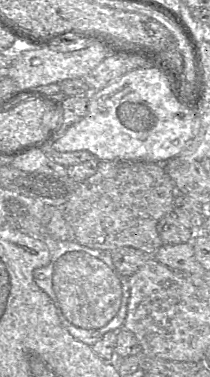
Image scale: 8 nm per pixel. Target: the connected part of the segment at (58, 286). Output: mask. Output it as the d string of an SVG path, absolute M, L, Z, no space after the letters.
M74 240L50 241L51 260L48 265L34 270L35 283L52 300L59 319L68 332L77 340L93 346L108 331L119 331L127 315L130 296L127 276L118 272L112 261L111 251L90 248Z

